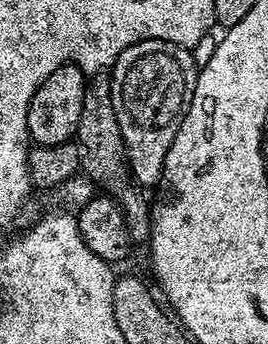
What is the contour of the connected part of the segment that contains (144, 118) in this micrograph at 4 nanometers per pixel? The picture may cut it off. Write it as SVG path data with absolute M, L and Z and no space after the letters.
M146 38L142 42L132 44L120 52L109 71L112 88L112 108L116 108L116 124L120 124L120 136L126 149L126 164L139 187L157 187L162 181L164 160L168 156L168 148L180 128L182 118L190 107L194 89L198 83L200 67L194 62L194 55L185 46L177 46L159 38Z

